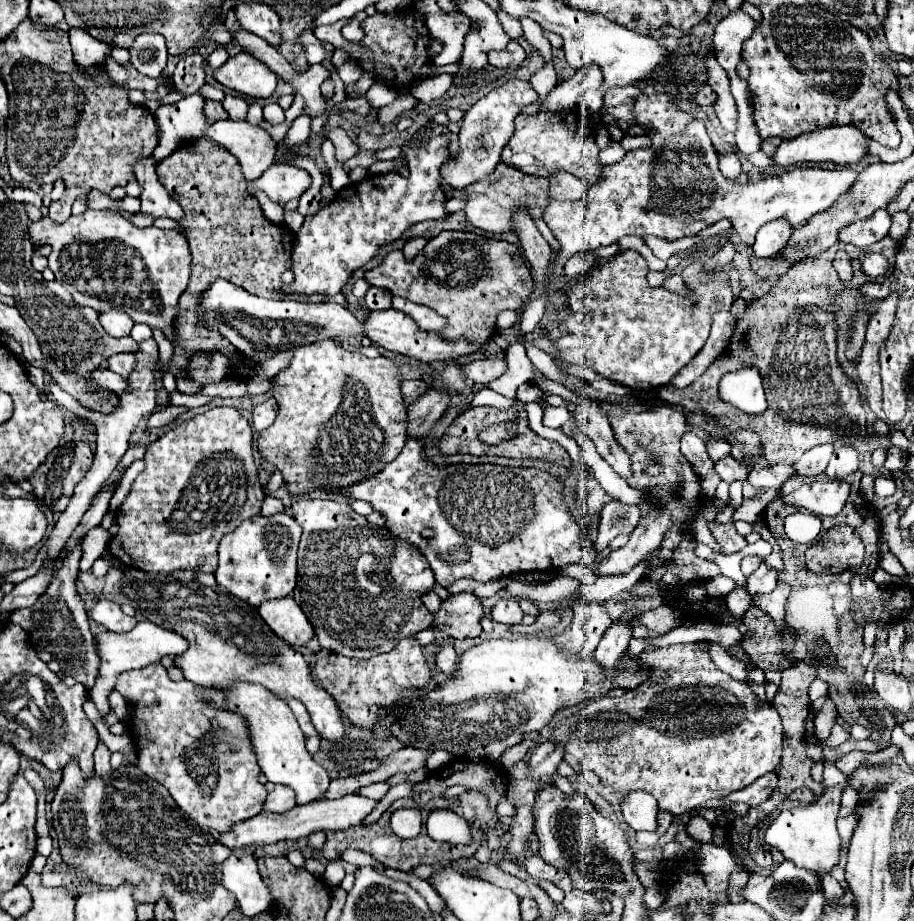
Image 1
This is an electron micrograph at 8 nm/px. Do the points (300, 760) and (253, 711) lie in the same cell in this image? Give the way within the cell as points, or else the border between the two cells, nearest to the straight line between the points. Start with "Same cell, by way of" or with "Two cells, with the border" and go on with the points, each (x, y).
Same cell, by way of (278, 736)

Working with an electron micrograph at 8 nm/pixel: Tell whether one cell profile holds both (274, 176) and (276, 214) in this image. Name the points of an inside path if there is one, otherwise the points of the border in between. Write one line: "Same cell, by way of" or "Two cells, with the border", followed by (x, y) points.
Two cells, with the border (254, 190), (263, 191), (263, 193), (265, 193), (265, 195), (270, 200), (272, 200), (272, 202), (276, 202), (276, 204), (281, 204), (283, 207)

